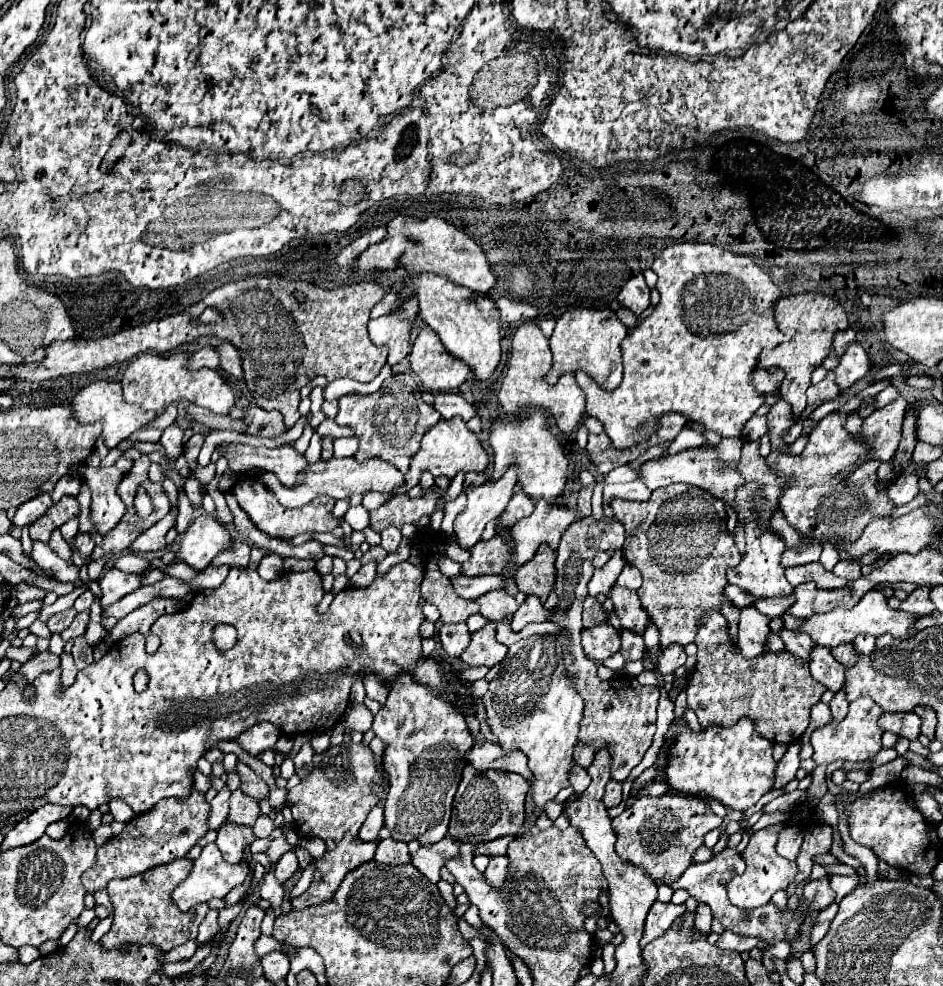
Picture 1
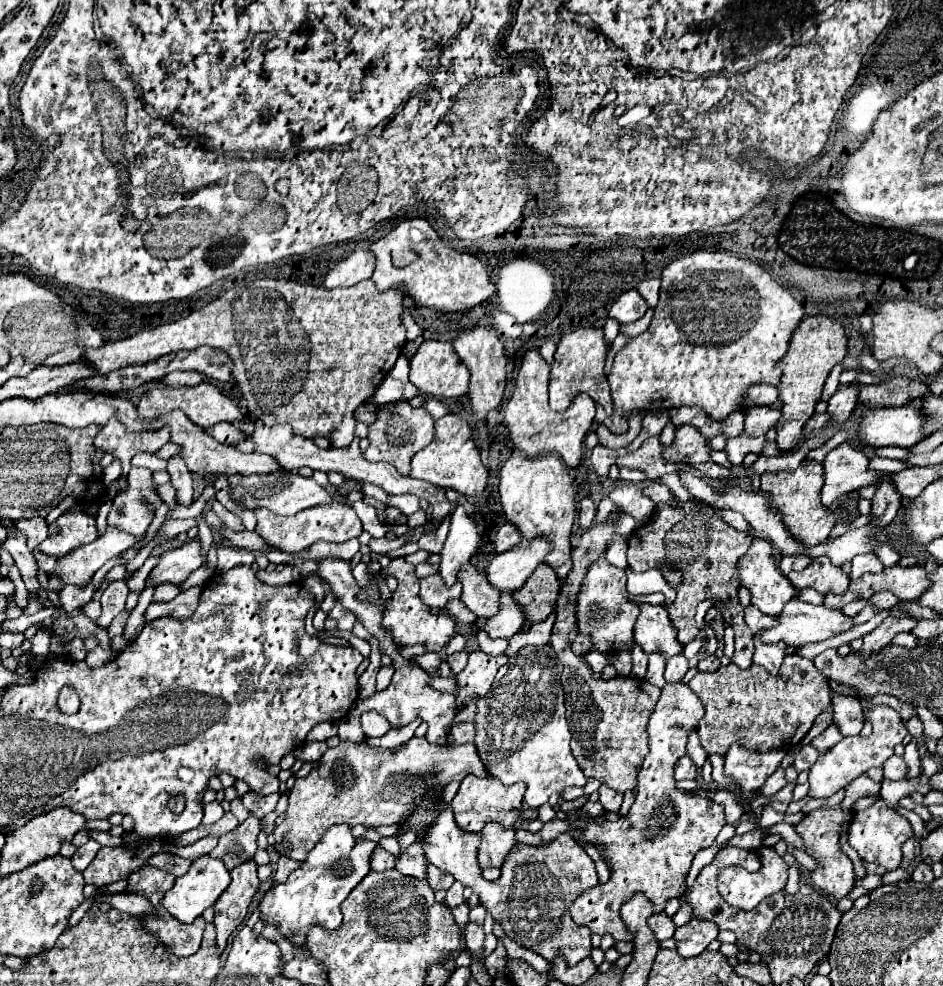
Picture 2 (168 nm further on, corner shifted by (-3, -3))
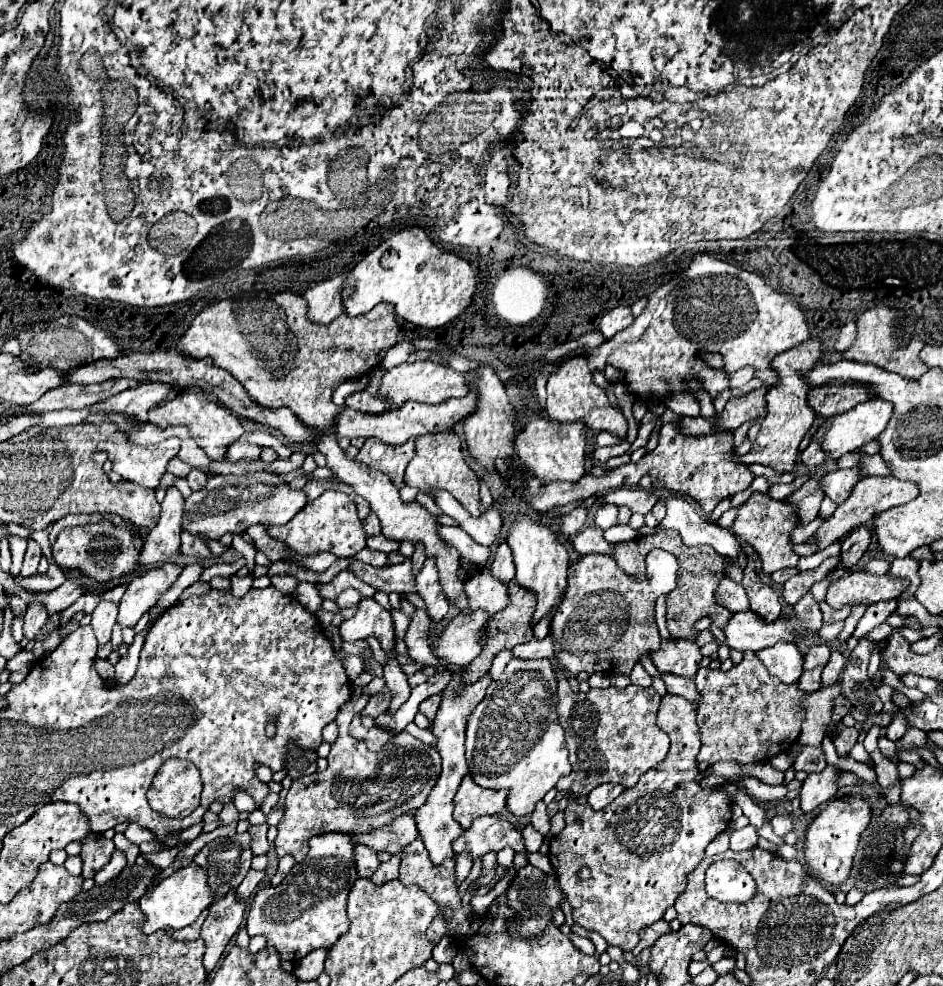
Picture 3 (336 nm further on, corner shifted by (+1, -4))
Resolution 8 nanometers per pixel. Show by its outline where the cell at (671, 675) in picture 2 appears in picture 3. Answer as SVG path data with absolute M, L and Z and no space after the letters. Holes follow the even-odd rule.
M662 675L664 683L666 683L666 691L670 695L678 695L678 697L684 697L686 701L698 705L700 703L700 693L698 689L694 687L694 681L690 679L680 679L678 675Z

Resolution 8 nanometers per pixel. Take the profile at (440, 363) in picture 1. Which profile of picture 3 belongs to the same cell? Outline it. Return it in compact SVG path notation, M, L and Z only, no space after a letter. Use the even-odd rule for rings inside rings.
M414 361L414 363L402 363L402 365L386 371L376 395L386 401L386 411L394 411L394 409L402 407L406 401L436 405L450 397L464 397L466 393L468 393L468 387L464 383L462 373L456 373L454 369L442 367L432 361Z

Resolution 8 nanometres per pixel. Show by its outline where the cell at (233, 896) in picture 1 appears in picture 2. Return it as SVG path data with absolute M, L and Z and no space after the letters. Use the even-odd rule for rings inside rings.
M254 860L242 862L230 874L232 874L232 884L220 896L220 902L216 902L216 906L214 906L216 942L218 942L220 952L224 950L228 936L244 922L248 904L252 902L252 896L256 894L258 886L260 886Z

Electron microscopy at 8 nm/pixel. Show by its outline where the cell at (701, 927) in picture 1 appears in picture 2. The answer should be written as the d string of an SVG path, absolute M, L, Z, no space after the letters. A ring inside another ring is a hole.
M692 918L688 924L676 928L676 934L674 934L678 942L678 952L682 956L700 954L712 940L716 940L716 936L718 936L718 926L702 918Z

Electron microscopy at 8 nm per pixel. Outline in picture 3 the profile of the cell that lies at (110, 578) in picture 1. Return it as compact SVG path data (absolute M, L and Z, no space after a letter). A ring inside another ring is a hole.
M102 599L98 607L92 611L92 629L100 647L110 641L112 627L116 623L116 607L118 607L116 603Z

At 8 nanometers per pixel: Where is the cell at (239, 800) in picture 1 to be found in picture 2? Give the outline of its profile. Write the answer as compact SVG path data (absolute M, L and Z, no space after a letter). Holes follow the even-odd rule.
M248 816L240 822L232 832L220 836L218 846L212 850L214 858L222 858L224 864L232 870L234 866L250 860L256 852L256 836L260 832L260 820L256 816Z

